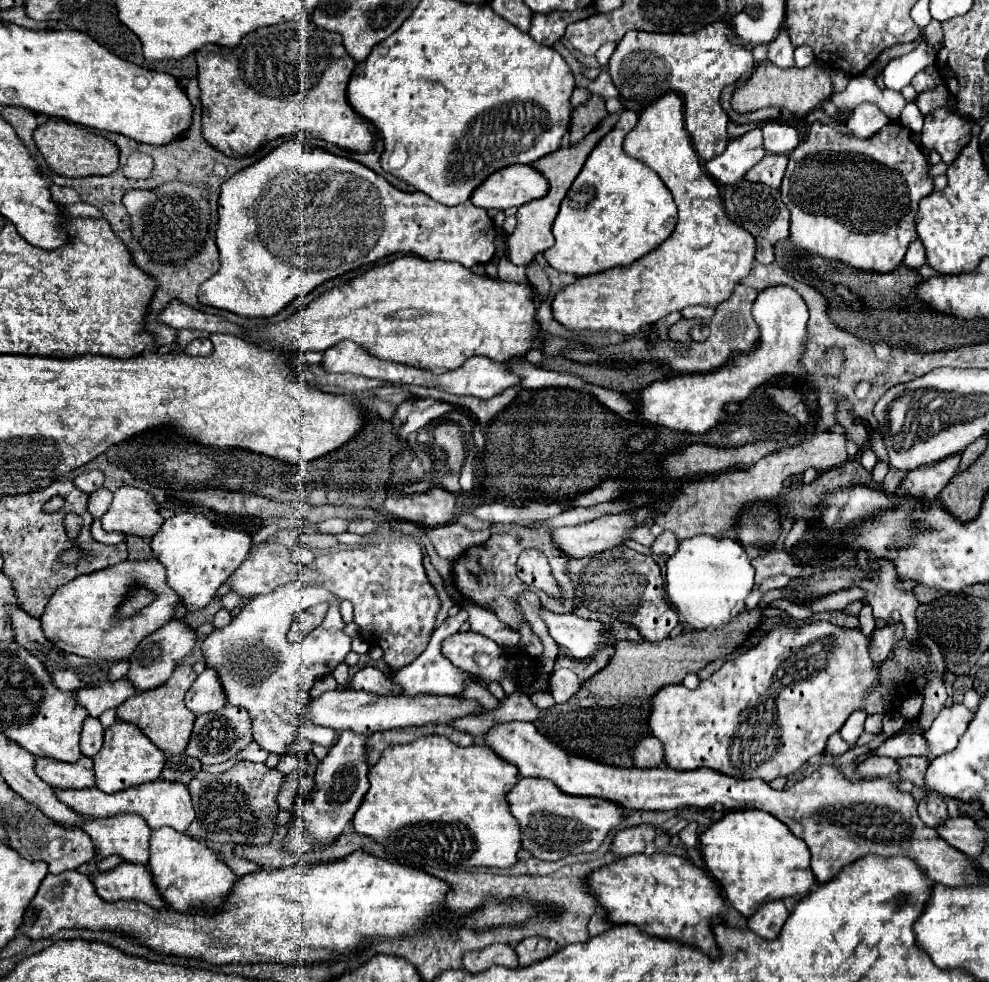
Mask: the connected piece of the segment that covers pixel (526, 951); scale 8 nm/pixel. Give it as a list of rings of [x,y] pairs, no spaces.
[[[526,938],[516,946],[516,954],[518,954],[518,962],[520,966],[530,966],[534,962],[540,962],[548,956],[552,956],[560,946],[554,940],[546,940],[546,938]]]

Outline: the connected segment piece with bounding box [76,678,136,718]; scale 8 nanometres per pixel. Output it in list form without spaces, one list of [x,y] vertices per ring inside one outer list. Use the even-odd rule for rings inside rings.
[[[122,678],[118,682],[106,682],[98,688],[82,688],[82,692],[76,692],[76,700],[90,712],[90,716],[98,718],[104,710],[118,708],[134,694],[136,690],[128,684],[128,680]]]

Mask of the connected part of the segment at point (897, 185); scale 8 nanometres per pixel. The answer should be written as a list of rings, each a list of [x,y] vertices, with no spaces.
[[[814,122],[812,128],[810,128],[808,138],[804,142],[800,142],[798,148],[790,154],[790,164],[788,164],[788,170],[784,174],[782,188],[780,188],[782,202],[786,204],[786,208],[790,212],[790,242],[794,244],[794,248],[806,248],[806,252],[814,252],[814,254],[824,256],[828,260],[846,262],[848,266],[852,266],[856,270],[892,272],[894,268],[898,268],[902,264],[908,246],[918,238],[916,224],[914,224],[914,218],[916,218],[916,212],[918,212],[918,202],[934,190],[934,180],[928,176],[928,170],[930,170],[930,162],[928,162],[926,152],[912,140],[910,128],[904,128],[900,122],[888,122],[878,134],[874,134],[872,138],[866,138],[866,140],[860,140],[850,132],[842,134],[842,132],[838,132],[836,128],[832,128],[828,124]]]

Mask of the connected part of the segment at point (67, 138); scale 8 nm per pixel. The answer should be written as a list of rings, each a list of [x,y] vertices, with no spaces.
[[[48,120],[34,132],[34,142],[42,156],[46,158],[48,166],[68,178],[84,178],[90,174],[112,174],[118,168],[118,148],[114,142],[106,140],[104,136],[98,136],[82,126],[76,126],[72,122],[64,120]]]

